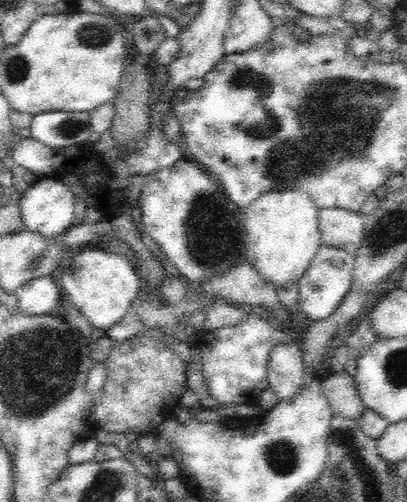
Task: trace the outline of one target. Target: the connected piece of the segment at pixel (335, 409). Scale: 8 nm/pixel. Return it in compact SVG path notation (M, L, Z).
M346 371L332 373L321 383L321 392L328 402L332 415L358 419L367 407L363 404L356 382Z

